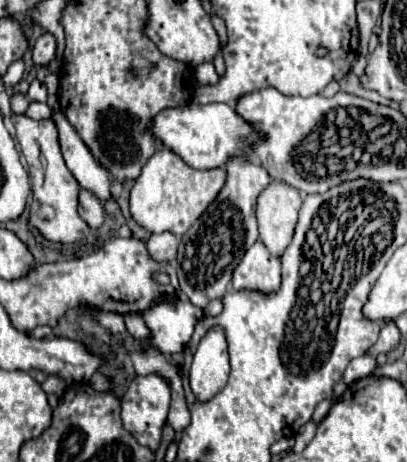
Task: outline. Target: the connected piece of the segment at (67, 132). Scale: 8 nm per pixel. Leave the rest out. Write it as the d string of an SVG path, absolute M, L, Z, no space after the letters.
M55 110L51 120L55 122L59 132L59 144L61 144L65 164L71 170L71 174L77 178L79 186L91 190L99 200L107 200L111 188L109 172L93 158L89 148L77 136L75 128L65 120L63 112Z

